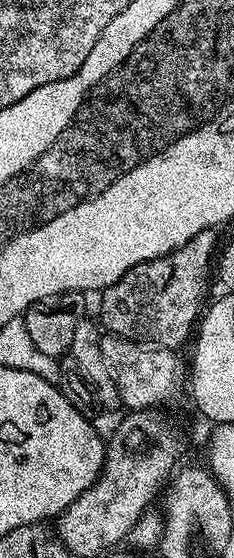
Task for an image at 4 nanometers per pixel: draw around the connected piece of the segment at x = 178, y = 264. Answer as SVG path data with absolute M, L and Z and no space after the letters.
M203 229L172 253L128 269L118 283L103 290L98 316L103 332L173 351L187 341L189 344L206 308L204 296L208 293L208 276L213 276L214 258L218 253L216 235L216 229Z

